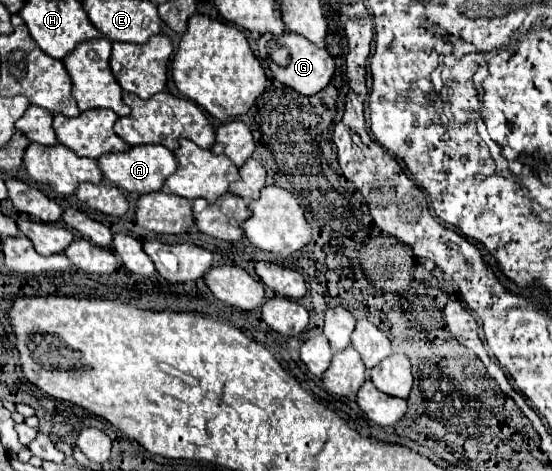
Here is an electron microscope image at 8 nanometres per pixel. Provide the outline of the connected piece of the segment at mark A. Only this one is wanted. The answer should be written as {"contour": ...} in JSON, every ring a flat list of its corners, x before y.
{"contour":[[141,145,133,147,125,153,107,153,97,159,99,167,107,181,111,181,115,187,129,191,129,193,153,193,159,191,165,183,165,179,177,169,177,161,173,151,169,151,163,145]]}

